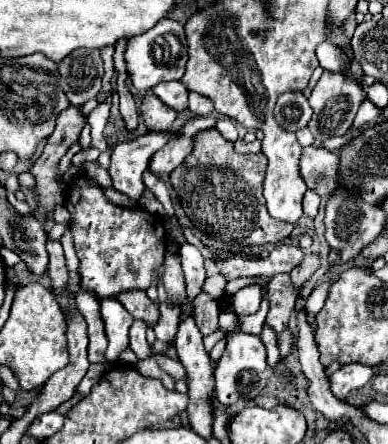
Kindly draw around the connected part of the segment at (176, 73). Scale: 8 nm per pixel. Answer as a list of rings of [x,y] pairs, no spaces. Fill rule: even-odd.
[[[166,18],[160,20],[152,30],[146,34],[134,36],[126,42],[126,72],[130,78],[130,84],[140,92],[150,92],[156,84],[168,82],[168,80],[180,80],[184,76],[184,66],[186,66],[186,34],[184,26]]]

